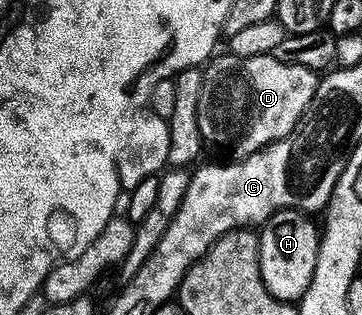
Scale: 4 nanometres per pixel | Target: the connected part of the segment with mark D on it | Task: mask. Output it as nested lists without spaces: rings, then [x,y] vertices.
[[[229,54],[215,55],[205,65],[198,99],[205,151],[219,161],[233,162],[285,141],[312,102],[319,79],[319,73],[304,66],[288,66],[288,62],[280,62],[272,54],[247,60]]]

